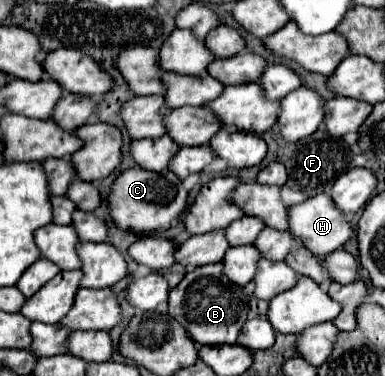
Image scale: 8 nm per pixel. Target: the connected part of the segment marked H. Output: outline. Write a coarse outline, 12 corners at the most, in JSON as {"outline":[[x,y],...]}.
{"outline":[[328,194],[290,208],[290,232],[314,254],[354,236]]}

